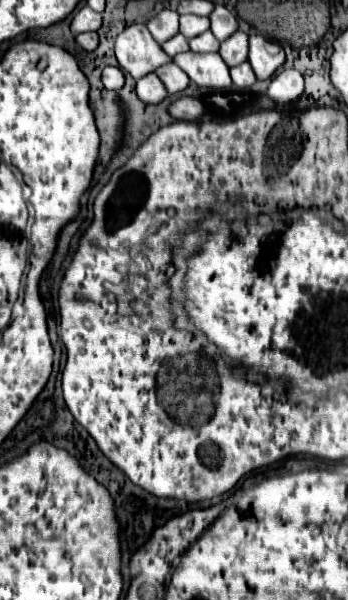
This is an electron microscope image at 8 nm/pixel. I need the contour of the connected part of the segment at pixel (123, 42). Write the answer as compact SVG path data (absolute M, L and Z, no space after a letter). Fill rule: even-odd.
M131 24L117 36L115 56L119 66L133 78L141 78L161 64L171 62L171 58L153 40L145 24Z

